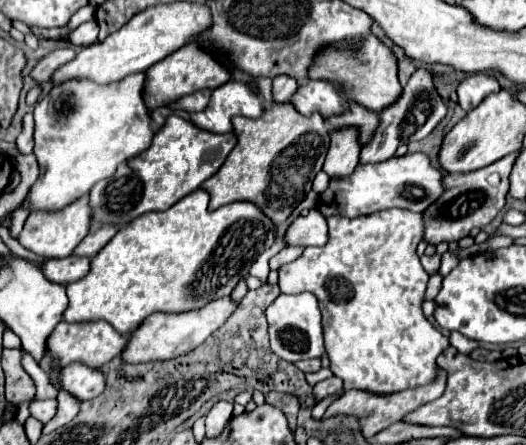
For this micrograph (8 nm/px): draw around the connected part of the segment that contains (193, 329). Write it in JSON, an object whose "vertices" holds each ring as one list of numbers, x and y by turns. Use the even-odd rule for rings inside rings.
{"vertices":[[226,297,226,299,218,299,218,303,210,303,210,307,202,307,202,311,190,311,190,313,184,311,182,315,154,313,128,337,128,345,122,357,126,363,148,363,148,361,174,359,186,355,194,347,204,343,216,329,220,329,226,323,226,319,236,311,236,307,238,303,232,297]]}

